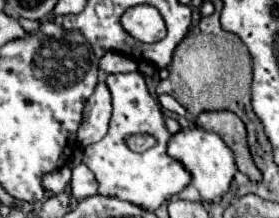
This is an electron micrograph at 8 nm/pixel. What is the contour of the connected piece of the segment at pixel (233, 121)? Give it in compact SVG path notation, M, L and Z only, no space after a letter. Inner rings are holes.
M205 111L197 117L197 123L207 129L215 131L235 153L235 161L241 173L245 173L251 181L261 181L261 171L257 169L249 147L247 147L247 131L243 121L231 111Z

